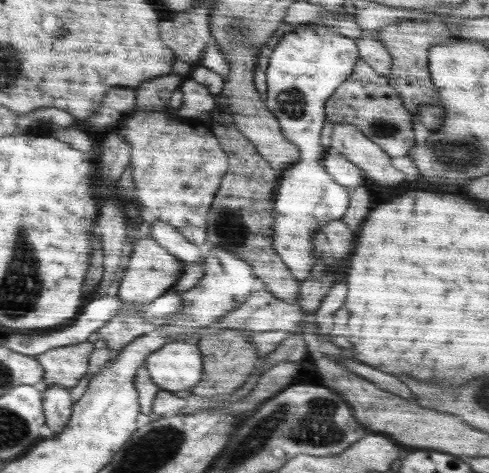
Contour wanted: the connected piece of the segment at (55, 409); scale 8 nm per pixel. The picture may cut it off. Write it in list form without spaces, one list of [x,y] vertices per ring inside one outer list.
[[[49,386],[45,388],[46,401],[44,401],[44,415],[46,415],[46,427],[49,435],[54,437],[56,433],[62,433],[62,429],[68,425],[68,419],[72,415],[72,401],[69,390]]]

